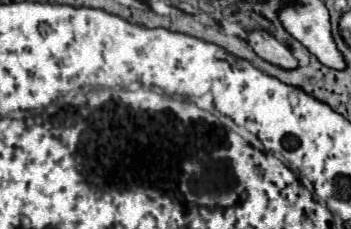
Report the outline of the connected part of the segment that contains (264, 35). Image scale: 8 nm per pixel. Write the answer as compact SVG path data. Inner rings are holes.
M250 32L250 46L252 50L266 62L284 68L284 70L296 70L298 60L294 58L294 54L290 52L288 46L284 46L282 42L278 42L274 36L270 36L268 32Z

